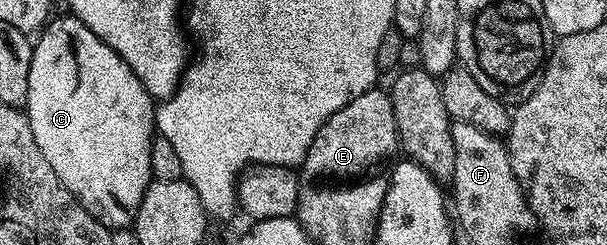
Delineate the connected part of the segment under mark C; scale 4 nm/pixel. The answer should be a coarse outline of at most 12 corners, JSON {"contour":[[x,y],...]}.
{"contour":[[79,18],[31,52],[25,113],[107,229],[153,180],[156,103]]}

